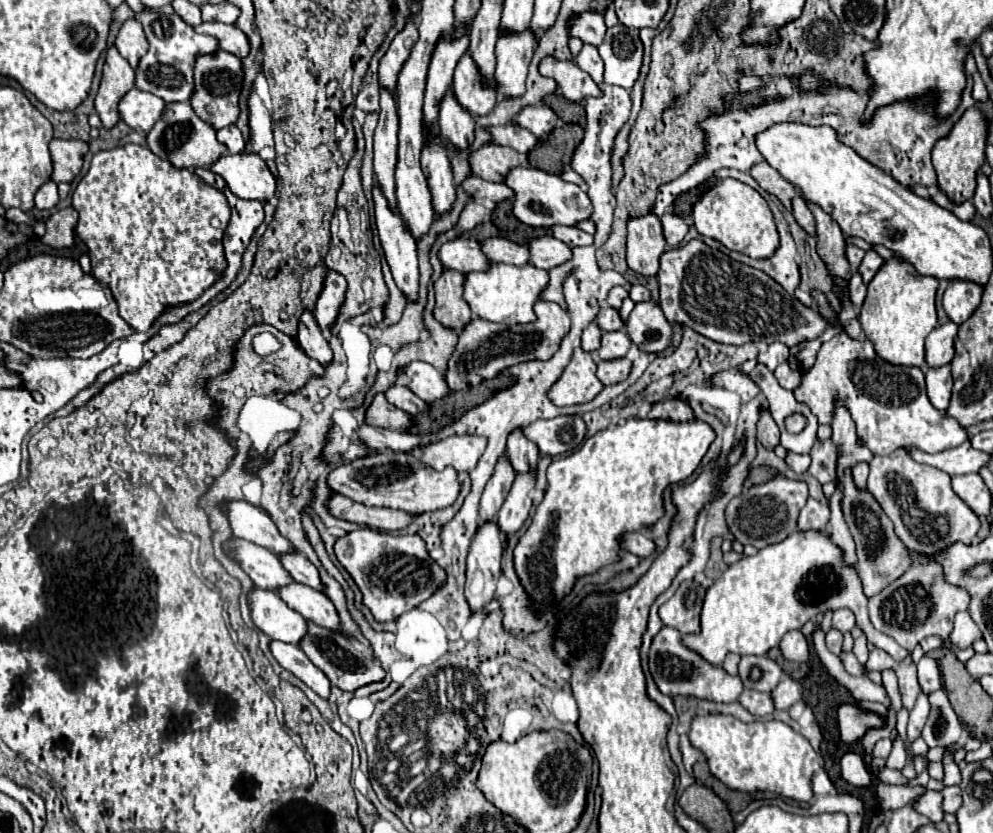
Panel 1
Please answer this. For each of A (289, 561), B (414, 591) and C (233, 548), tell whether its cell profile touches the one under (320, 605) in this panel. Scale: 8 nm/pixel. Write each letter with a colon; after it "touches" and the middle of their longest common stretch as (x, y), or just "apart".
A: touches (307, 585)
B: apart
C: touches (283, 585)

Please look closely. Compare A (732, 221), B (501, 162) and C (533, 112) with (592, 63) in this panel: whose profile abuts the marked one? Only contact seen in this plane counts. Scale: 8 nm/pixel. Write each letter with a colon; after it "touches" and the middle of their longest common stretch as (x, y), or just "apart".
A: apart
B: apart
C: apart

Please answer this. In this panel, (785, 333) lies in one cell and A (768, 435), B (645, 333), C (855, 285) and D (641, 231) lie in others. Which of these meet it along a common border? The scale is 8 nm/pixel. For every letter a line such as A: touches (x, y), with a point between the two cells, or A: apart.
A: apart
B: touches (664, 314)
C: apart
D: touches (658, 262)

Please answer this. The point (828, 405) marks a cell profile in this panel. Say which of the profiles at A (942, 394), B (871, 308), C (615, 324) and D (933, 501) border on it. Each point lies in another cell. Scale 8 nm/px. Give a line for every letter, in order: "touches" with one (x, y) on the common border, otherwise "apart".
A: touches (927, 395)
B: touches (889, 361)
C: apart
D: touches (890, 452)

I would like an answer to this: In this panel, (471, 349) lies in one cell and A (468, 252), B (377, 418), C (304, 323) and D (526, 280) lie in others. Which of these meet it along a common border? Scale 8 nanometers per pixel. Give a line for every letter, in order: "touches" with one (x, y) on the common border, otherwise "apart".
A: apart
B: apart
C: apart
D: touches (511, 323)

